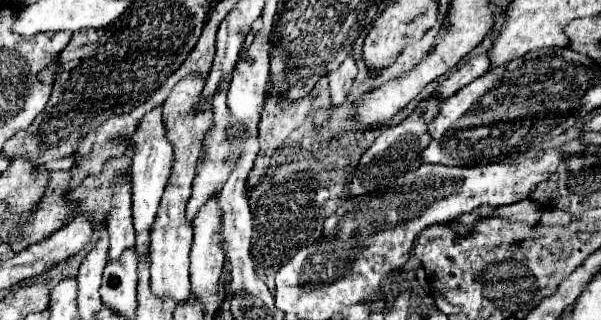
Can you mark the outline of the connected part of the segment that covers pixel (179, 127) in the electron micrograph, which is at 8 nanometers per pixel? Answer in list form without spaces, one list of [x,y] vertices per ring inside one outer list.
[[[190,73],[180,79],[168,99],[164,101],[164,125],[166,137],[174,147],[174,165],[168,185],[164,187],[164,195],[160,201],[160,209],[156,221],[152,225],[150,237],[150,255],[152,255],[152,291],[158,297],[172,295],[176,303],[184,303],[190,297],[190,245],[192,245],[192,223],[186,219],[186,203],[192,195],[192,181],[196,175],[196,165],[204,155],[204,133],[212,127],[212,99],[200,97],[204,89],[206,75]]]

